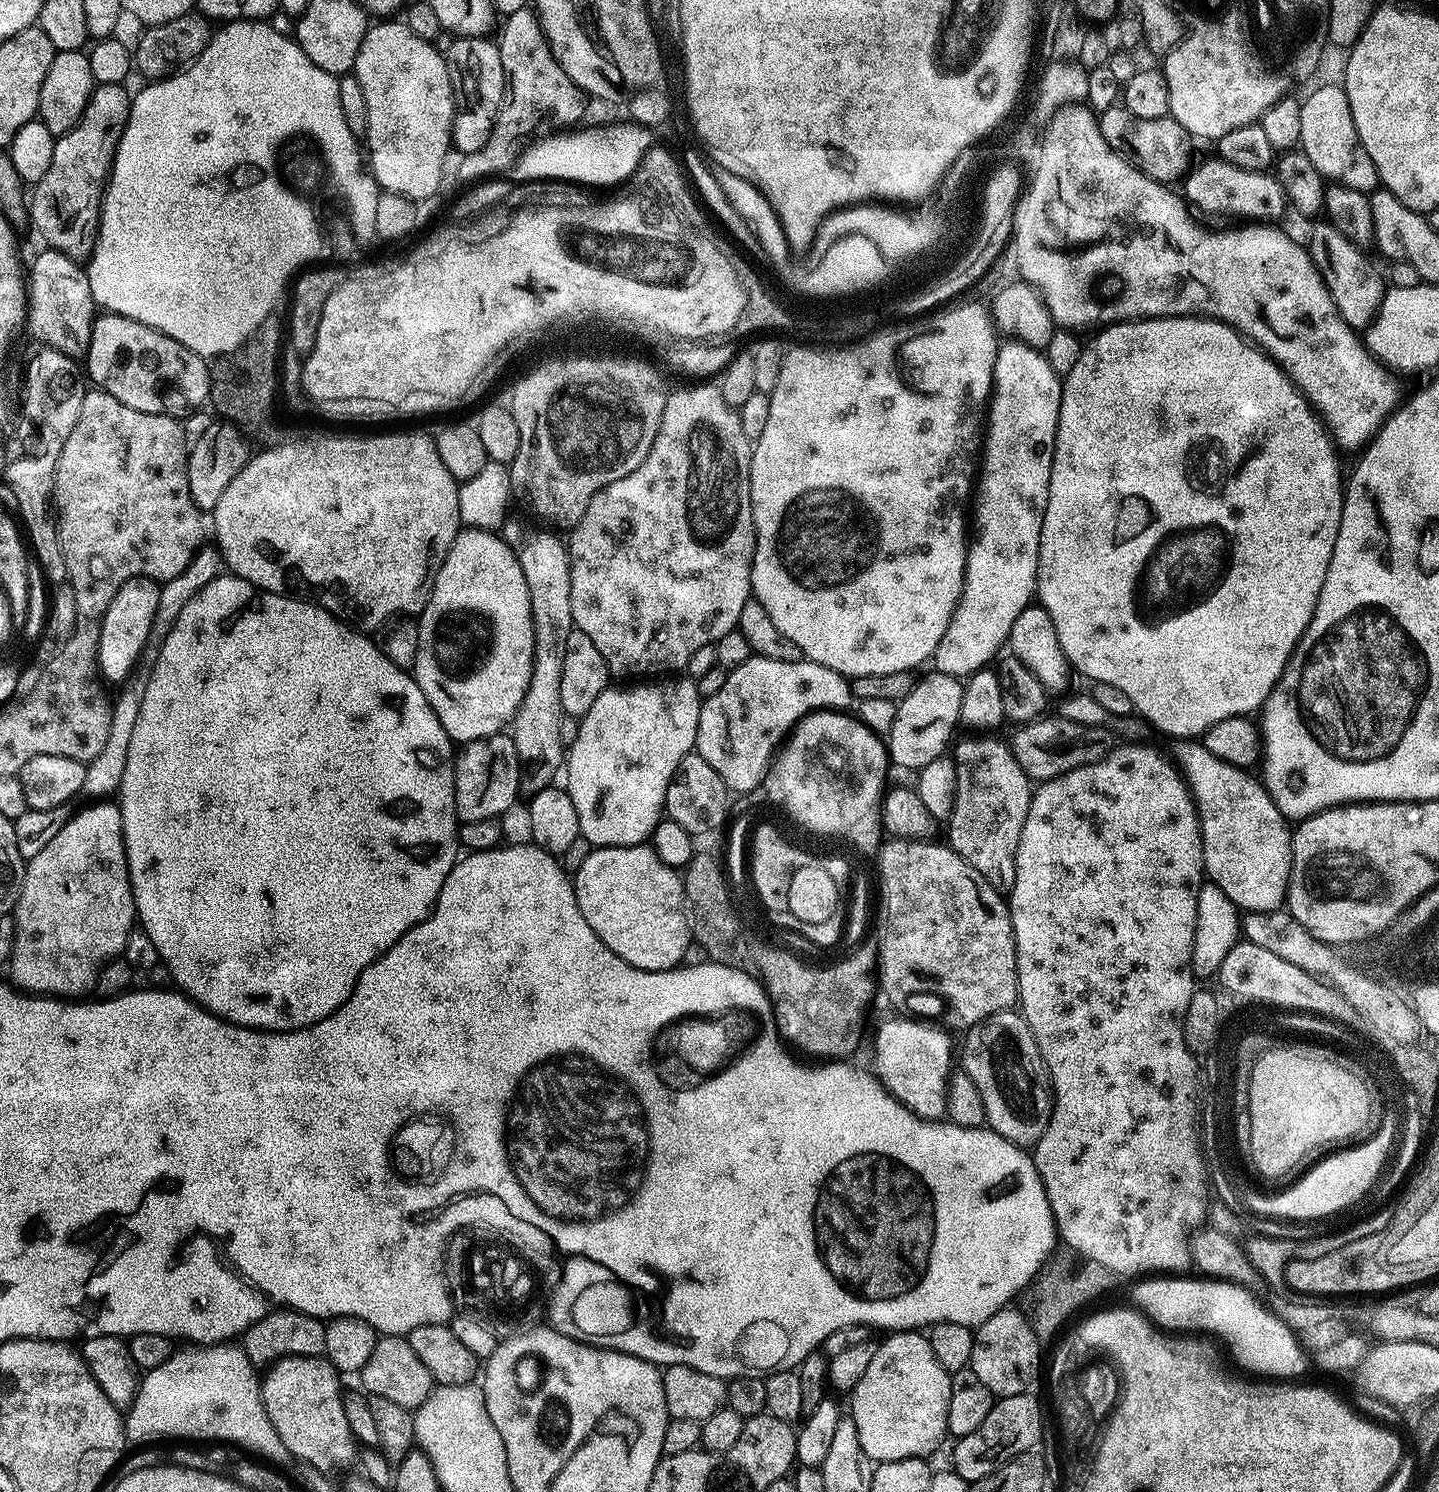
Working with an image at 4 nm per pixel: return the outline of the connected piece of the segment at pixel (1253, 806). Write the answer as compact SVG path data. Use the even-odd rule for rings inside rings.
M1180 738L1174 744L1170 751L1171 759L1188 785L1192 803L1196 805L1196 816L1200 819L1207 879L1218 885L1235 902L1237 909L1245 913L1275 913L1278 908L1283 909L1288 894L1288 879L1292 873L1292 832L1289 821L1278 810L1263 783L1251 776L1251 771L1241 770L1210 754L1210 750L1199 739Z

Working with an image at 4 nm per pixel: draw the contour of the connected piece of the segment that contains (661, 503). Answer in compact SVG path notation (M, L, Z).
M696 382L693 388L680 388L677 392L668 392L666 396L665 408L662 410L659 424L656 427L656 437L650 446L650 450L646 454L646 458L642 462L642 466L638 466L638 470L630 470L630 474L626 474L626 478L618 478L618 482L610 482L610 486L606 486L598 494L594 494L594 498L590 502L590 506L586 506L586 514L582 514L582 518L576 523L576 527L571 529L570 535L567 537L566 547L568 550L568 566L570 576L570 610L572 611L572 622L575 627L582 630L582 634L590 634L590 638L594 641L594 646L602 654L602 658L606 658L606 666L609 673L613 677L616 676L636 676L632 678L644 678L647 672L664 672L660 674L676 674L679 670L687 669L690 662L690 654L694 654L694 650L698 650L701 646L707 644L715 644L718 638L722 638L722 634L730 634L737 631L736 623L742 614L742 606L746 606L746 602L752 596L752 559L754 558L754 550L756 549L756 527L752 521L752 499L750 498L750 466L752 465L753 445L746 438L746 434L742 434L742 426L740 425L740 413L737 409L729 407L722 398L719 387L712 382Z

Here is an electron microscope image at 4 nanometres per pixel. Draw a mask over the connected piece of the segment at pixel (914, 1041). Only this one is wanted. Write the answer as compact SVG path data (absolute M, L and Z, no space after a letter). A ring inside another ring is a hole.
M916 1018L904 1019L908 1020L890 1022L877 1030L875 1075L912 1112L928 1120L939 1120L945 1115L944 1085L954 1064L954 1044L952 1048L952 1040L943 1027Z

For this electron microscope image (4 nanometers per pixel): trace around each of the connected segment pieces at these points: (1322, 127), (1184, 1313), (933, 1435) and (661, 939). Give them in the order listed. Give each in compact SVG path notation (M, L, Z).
M1339 83L1324 84L1316 88L1308 97L1303 97L1300 113L1302 114L1302 134L1299 147L1314 162L1314 166L1324 176L1325 181L1341 188L1358 192L1373 193L1381 187L1380 175L1366 154L1366 146L1358 138L1354 126L1354 114L1350 114L1350 102Z
M1140 1278L1135 1281L1136 1285L1132 1288L1132 1300L1131 1303L1135 1305L1139 1311L1143 1312L1145 1316L1148 1317L1149 1320L1152 1321L1153 1324L1159 1326L1164 1330L1171 1330L1176 1334L1188 1334L1184 1332L1209 1332L1212 1336L1217 1336L1218 1339L1221 1340L1222 1343L1228 1347L1228 1352L1232 1355L1232 1360L1237 1364L1240 1368L1245 1368L1248 1372L1253 1372L1253 1377L1256 1378L1267 1378L1272 1382L1288 1382L1293 1378L1296 1378L1296 1375L1299 1374L1300 1371L1304 1368L1304 1354L1300 1350L1300 1344L1298 1341L1297 1333L1293 1332L1291 1328L1288 1327L1287 1324L1284 1323L1283 1320L1280 1319L1279 1316L1276 1315L1275 1311L1268 1310L1266 1312L1253 1298L1253 1293L1248 1291L1245 1288L1240 1288L1236 1284L1227 1284L1224 1280L1213 1280L1211 1278L1196 1278L1200 1280L1180 1280L1184 1278Z
M896 1330L880 1345L875 1345L873 1358L866 1372L855 1381L856 1393L852 1396L850 1418L858 1426L858 1442L873 1462L901 1460L902 1458L931 1457L931 1452L948 1436L948 1407L952 1377L934 1358L927 1335L916 1330Z
M647 843L631 844L625 848L593 847L586 862L574 869L574 887L578 910L586 918L590 930L630 966L643 972L665 972L677 967L688 952L690 944L690 912L684 899L681 873L671 868Z

